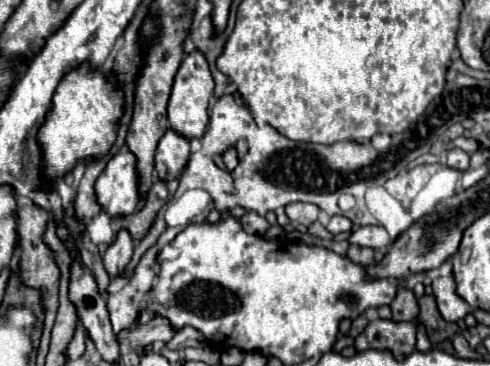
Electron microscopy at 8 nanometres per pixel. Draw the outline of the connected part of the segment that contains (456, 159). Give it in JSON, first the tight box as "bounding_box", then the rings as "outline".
{"bounding_box":[445,148,469,170],"outline":[[[449,148],[447,150],[447,156],[445,156],[445,164],[449,168],[455,168],[455,170],[467,170],[469,168],[469,154],[463,152],[461,148]]]}

